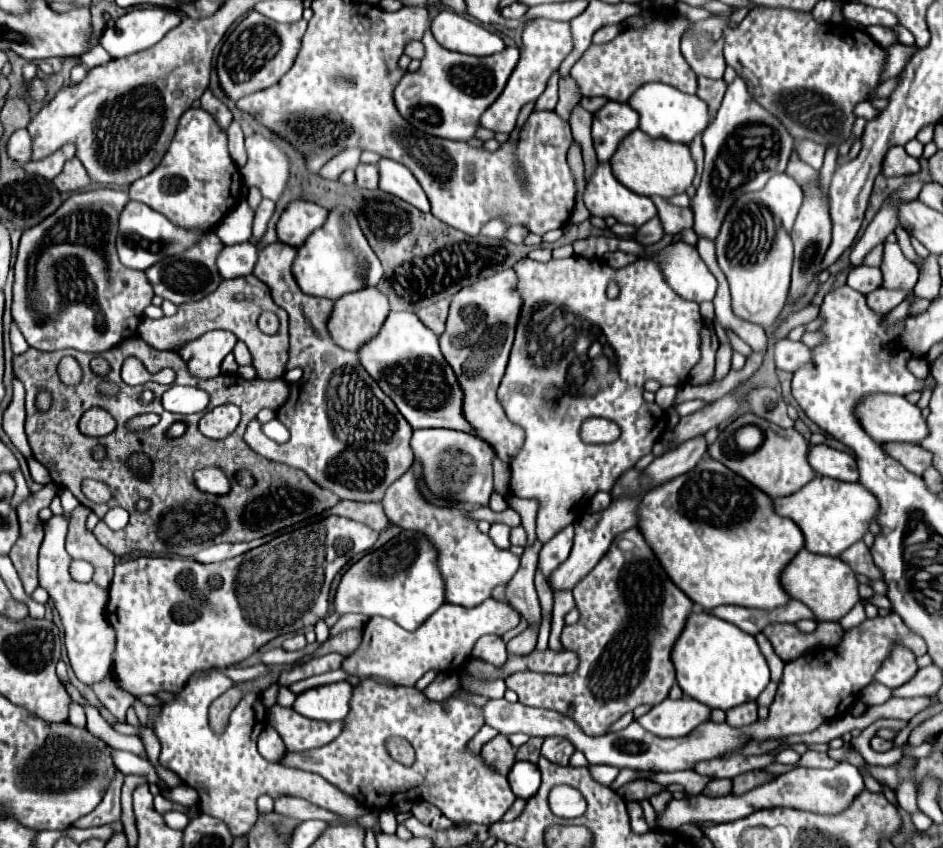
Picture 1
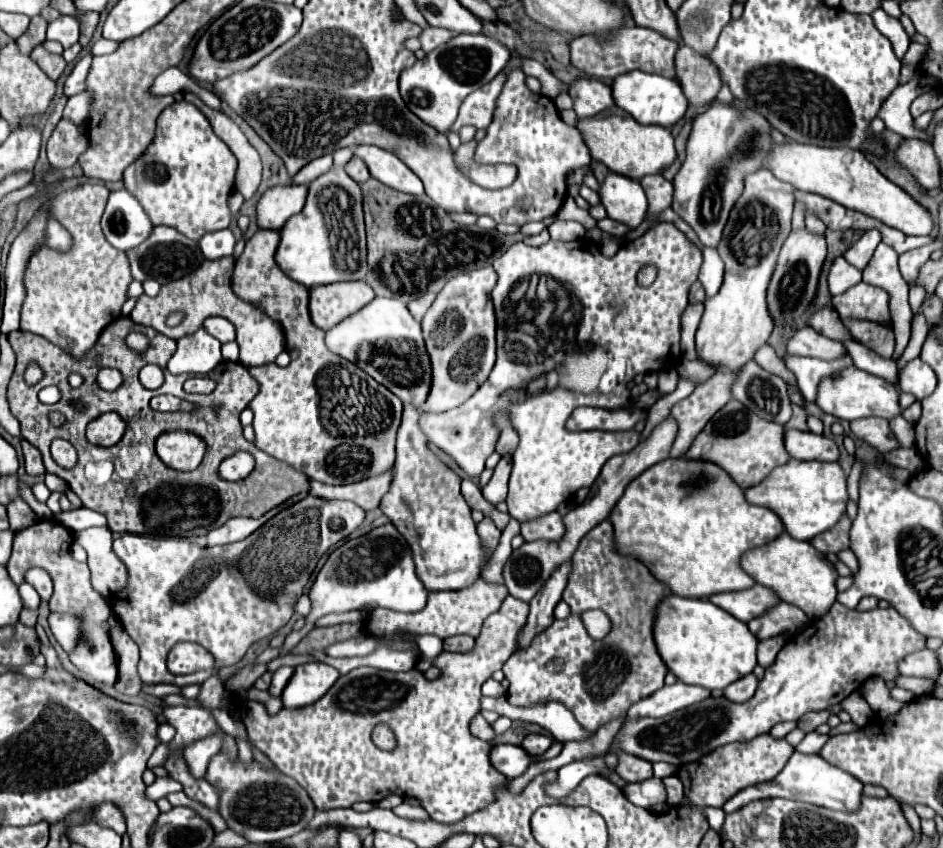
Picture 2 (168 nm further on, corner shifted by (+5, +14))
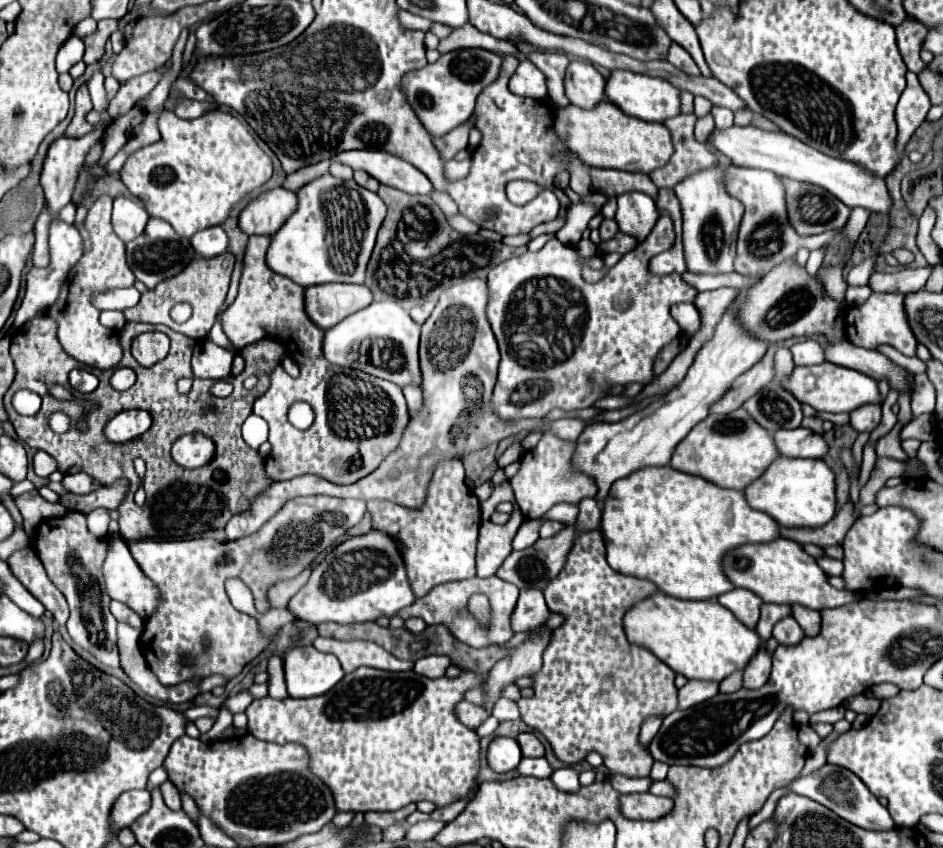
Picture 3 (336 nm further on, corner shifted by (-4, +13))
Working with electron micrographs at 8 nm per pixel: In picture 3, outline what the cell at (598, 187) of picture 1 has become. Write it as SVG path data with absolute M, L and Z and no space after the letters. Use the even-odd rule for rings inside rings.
M625 192L617 198L617 214L615 220L619 230L635 236L637 240L645 240L651 228L655 226L659 212L655 208L655 200L649 194L641 192Z

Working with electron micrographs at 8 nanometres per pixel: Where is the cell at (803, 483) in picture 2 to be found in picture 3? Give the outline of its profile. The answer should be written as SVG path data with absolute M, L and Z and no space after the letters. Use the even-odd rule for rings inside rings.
M779 456L777 462L773 462L773 466L759 478L759 482L751 482L751 486L745 488L745 496L751 508L767 512L783 528L821 528L835 516L835 474L823 460L793 460L787 456Z

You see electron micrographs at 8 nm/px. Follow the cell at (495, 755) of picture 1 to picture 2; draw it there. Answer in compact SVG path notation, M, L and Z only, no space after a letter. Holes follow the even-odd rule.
M476 713L476 717L472 717L472 721L470 721L470 733L476 735L478 739L482 739L482 741L494 739L494 731L492 731L490 723L482 717L482 713Z

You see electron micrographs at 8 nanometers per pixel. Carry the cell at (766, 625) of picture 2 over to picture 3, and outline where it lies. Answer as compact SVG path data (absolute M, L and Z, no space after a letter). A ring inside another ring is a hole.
M763 604L761 606L761 618L759 618L759 624L755 628L755 632L763 638L763 640L769 640L771 638L771 630L773 626L791 616L791 606L783 606L783 604Z

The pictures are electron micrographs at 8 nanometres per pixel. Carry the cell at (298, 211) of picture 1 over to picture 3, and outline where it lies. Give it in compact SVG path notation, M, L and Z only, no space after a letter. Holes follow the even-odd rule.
M273 188L255 198L239 216L239 226L249 236L275 234L297 210L297 194L285 188Z

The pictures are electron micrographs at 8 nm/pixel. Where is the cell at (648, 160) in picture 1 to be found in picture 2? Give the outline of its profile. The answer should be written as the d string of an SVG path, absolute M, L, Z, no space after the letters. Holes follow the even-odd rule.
M620 107L604 109L602 113L598 113L598 117L578 119L576 129L582 133L582 139L590 149L590 157L594 161L600 161L610 171L636 181L644 175L662 173L676 159L674 137L670 129L660 125L640 125L630 113L622 111Z

